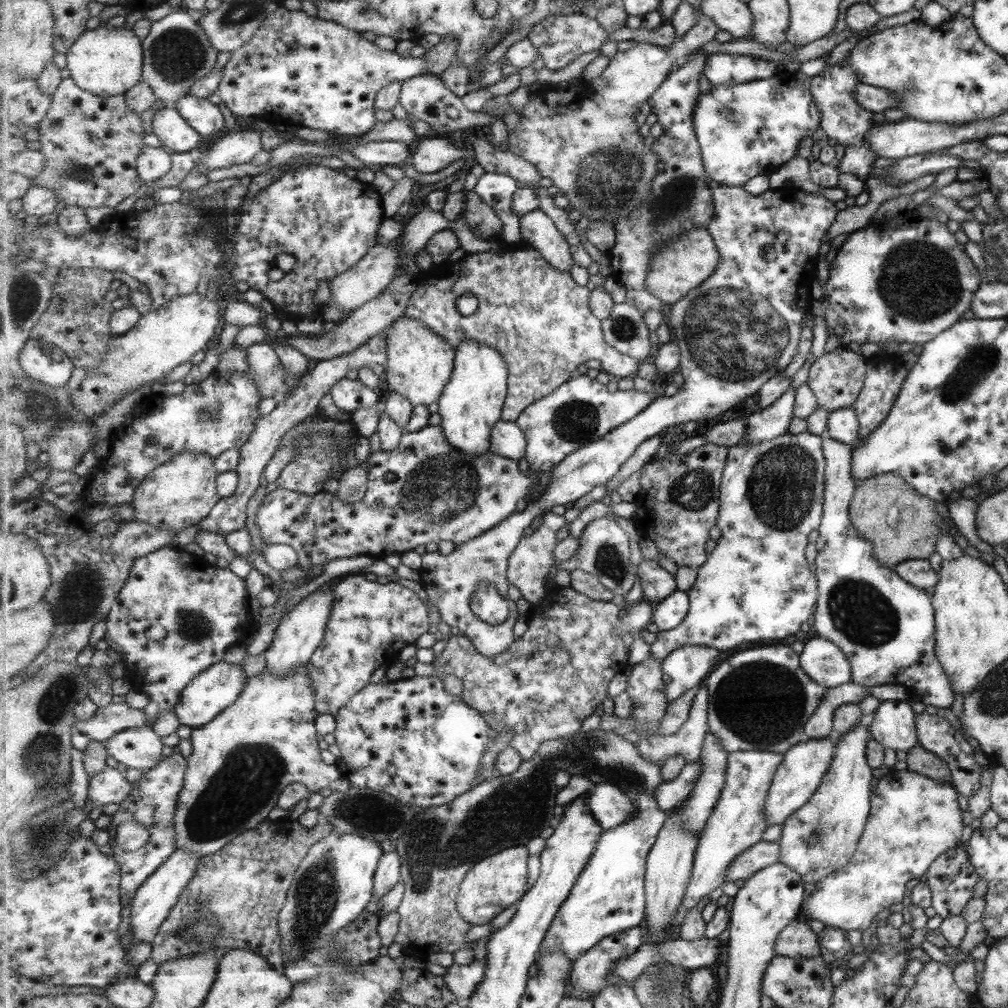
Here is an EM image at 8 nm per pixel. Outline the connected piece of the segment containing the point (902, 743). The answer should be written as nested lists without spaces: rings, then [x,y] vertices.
[[[880,701],[869,724],[870,737],[887,750],[907,752],[919,742],[909,703]]]

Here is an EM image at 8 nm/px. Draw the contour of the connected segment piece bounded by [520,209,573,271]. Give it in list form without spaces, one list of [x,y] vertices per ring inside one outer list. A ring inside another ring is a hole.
[[[540,209],[528,212],[520,219],[520,227],[523,241],[536,248],[551,266],[560,271],[571,270],[571,246],[545,212]]]

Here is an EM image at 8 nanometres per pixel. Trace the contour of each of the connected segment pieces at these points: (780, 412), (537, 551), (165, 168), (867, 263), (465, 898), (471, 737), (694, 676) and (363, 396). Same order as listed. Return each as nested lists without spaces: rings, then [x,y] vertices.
[[[795,388],[788,391],[765,410],[757,410],[746,417],[747,430],[740,444],[763,444],[789,433],[789,425],[795,418]]]
[[[551,512],[545,514],[543,518],[544,521],[540,527],[531,536],[523,538],[519,542],[519,546],[510,557],[508,568],[510,584],[516,586],[521,592],[521,597],[531,603],[532,606],[543,601],[551,589],[549,576],[555,571],[555,549],[561,542],[558,536],[561,529],[566,529],[568,526],[568,522],[563,516]]]
[[[145,146],[137,159],[137,170],[141,180],[151,184],[163,178],[171,170],[171,162],[172,152],[166,148]]]
[[[935,218],[909,220],[899,226],[891,221],[867,224],[846,236],[828,267],[829,275],[822,288],[827,300],[822,302],[822,311],[828,336],[835,334],[839,346],[849,342],[879,345],[885,341],[923,345],[959,321],[959,316],[971,307],[973,293],[979,287],[977,284],[982,282],[971,259],[965,256],[963,246],[955,242],[943,223]]]
[[[526,846],[511,847],[481,860],[468,872],[457,897],[458,908],[466,921],[472,925],[490,923],[497,914],[517,904],[524,897],[528,892],[529,855],[529,849]]]
[[[413,676],[408,679],[400,678],[387,683],[369,683],[363,691],[359,691],[335,717],[336,728],[334,733],[336,744],[340,749],[340,757],[336,760],[335,767],[340,770],[341,776],[347,778],[352,786],[357,788],[368,788],[369,790],[378,790],[386,792],[400,800],[403,804],[413,807],[436,807],[447,803],[452,803],[459,796],[473,790],[482,782],[483,757],[488,751],[487,744],[491,740],[491,727],[486,718],[472,705],[468,705],[462,695],[449,694],[443,686],[444,682],[438,677]]]
[[[704,644],[679,648],[662,661],[668,702],[675,702],[686,692],[699,689],[721,660],[721,650]]]
[[[344,378],[333,386],[331,392],[339,409],[351,414],[360,406],[375,407],[379,394],[374,388],[363,384],[359,379]]]

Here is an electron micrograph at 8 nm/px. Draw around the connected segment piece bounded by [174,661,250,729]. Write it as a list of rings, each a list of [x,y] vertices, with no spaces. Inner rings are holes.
[[[221,661],[213,664],[192,680],[192,683],[184,690],[184,694],[181,695],[180,702],[176,704],[174,712],[180,724],[196,729],[211,723],[221,712],[228,710],[240,699],[249,681],[250,678],[241,663],[231,664]]]

